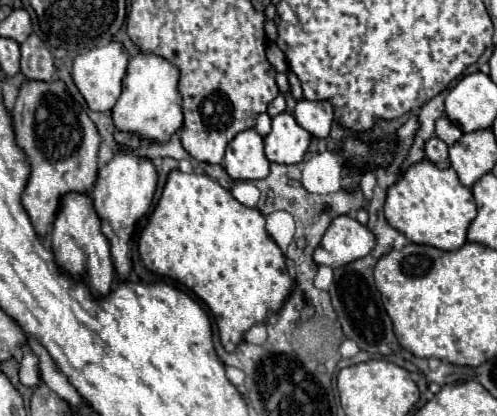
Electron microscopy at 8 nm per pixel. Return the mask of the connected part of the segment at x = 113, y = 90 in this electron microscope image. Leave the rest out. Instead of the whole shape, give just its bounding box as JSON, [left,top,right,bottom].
[71,42,127,112]

